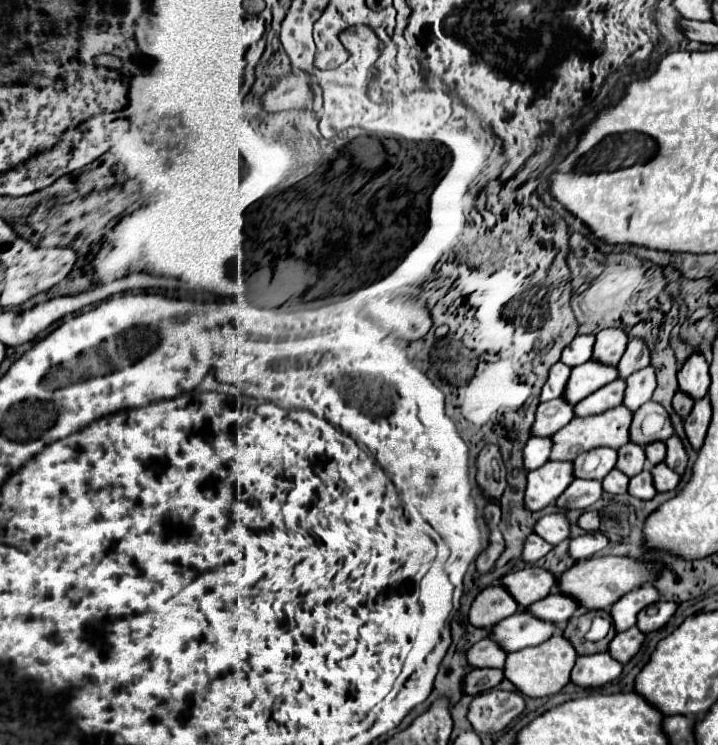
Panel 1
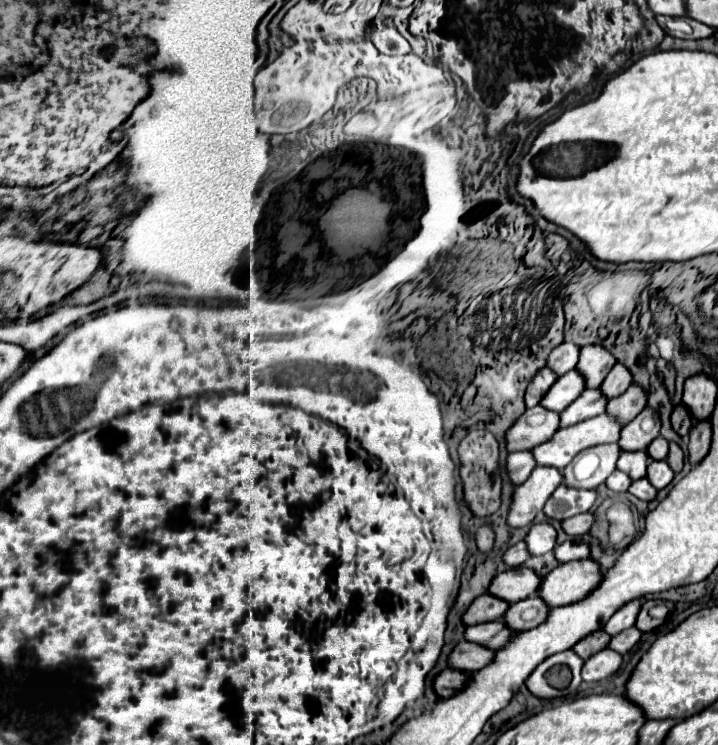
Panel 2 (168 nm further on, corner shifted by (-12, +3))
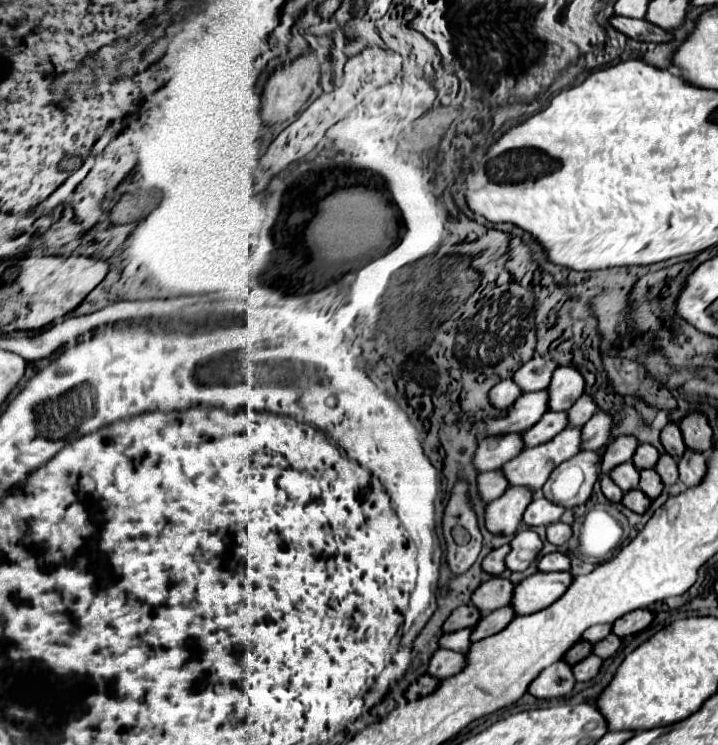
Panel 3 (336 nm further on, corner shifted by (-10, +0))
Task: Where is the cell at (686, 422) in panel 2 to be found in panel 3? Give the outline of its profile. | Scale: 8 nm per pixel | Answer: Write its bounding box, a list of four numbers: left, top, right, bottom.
[660,423,686,457]

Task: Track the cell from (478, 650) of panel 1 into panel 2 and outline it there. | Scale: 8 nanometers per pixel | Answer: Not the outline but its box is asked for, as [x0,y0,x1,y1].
[450,642,496,672]

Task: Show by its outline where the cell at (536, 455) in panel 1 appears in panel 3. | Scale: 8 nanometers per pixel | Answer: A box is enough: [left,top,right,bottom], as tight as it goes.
[476,471,508,503]

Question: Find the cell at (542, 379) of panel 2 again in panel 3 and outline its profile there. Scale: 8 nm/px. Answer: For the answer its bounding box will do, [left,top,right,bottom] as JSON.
[488,379,522,409]

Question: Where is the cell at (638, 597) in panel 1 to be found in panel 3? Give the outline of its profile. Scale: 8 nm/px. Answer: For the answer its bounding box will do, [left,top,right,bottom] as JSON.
[582,625,612,643]

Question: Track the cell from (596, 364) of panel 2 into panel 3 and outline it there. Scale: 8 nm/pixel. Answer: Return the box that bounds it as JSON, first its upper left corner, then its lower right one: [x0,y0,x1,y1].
[548,367,584,411]

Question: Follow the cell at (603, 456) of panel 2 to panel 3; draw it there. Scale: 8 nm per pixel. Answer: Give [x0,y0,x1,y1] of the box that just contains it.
[542,451,600,509]

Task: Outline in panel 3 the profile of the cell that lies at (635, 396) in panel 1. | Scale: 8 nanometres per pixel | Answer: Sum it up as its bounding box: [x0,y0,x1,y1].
[580,411,612,451]

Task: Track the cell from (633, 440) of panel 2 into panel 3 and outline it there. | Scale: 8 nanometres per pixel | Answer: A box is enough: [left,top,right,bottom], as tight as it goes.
[602,435,638,475]

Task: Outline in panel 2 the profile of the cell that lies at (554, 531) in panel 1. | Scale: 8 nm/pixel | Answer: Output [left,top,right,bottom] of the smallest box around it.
[526,522,556,556]

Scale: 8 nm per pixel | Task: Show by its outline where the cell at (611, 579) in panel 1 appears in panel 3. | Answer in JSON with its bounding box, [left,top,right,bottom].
[510,573,570,615]

